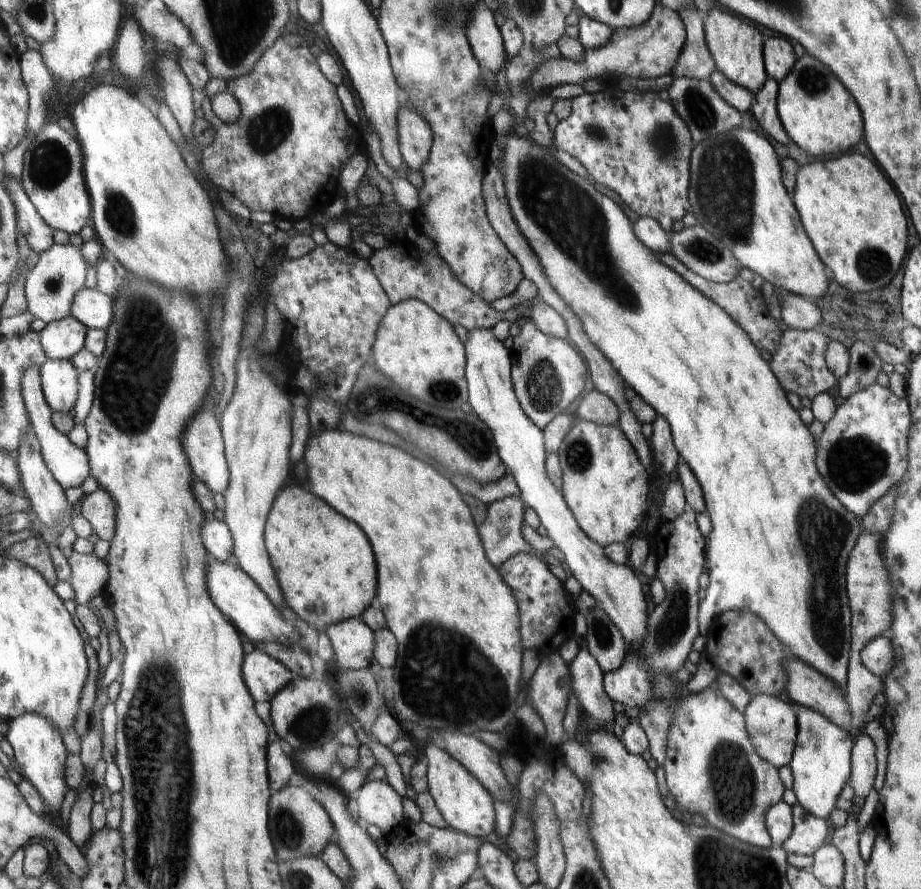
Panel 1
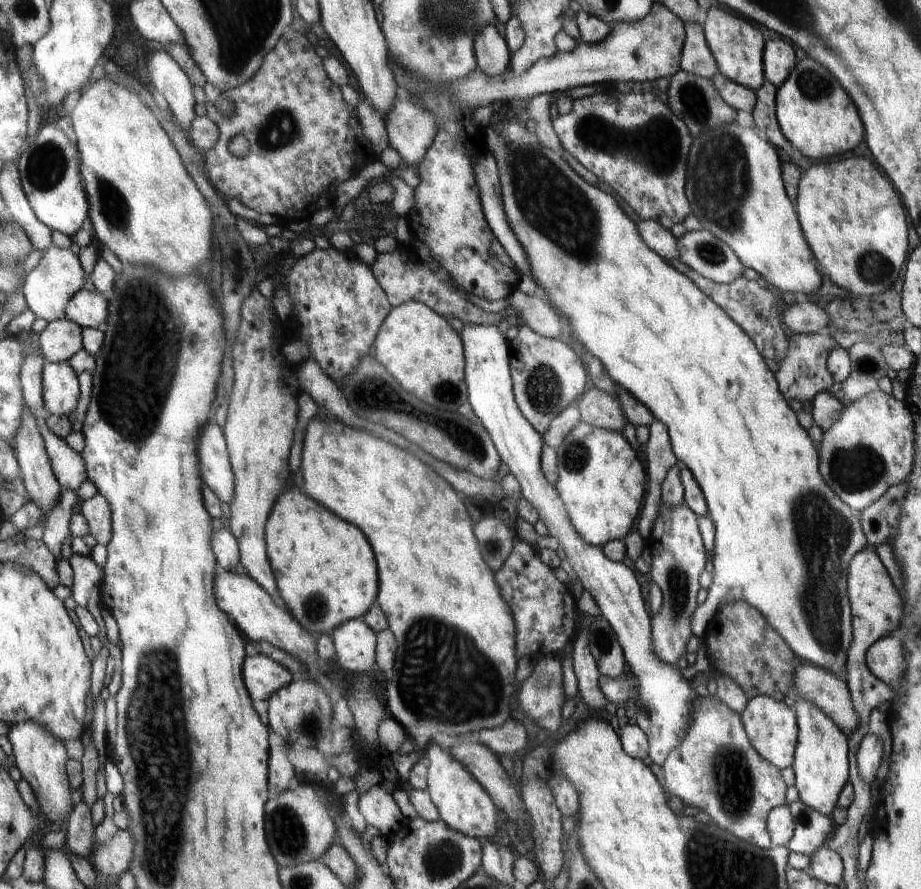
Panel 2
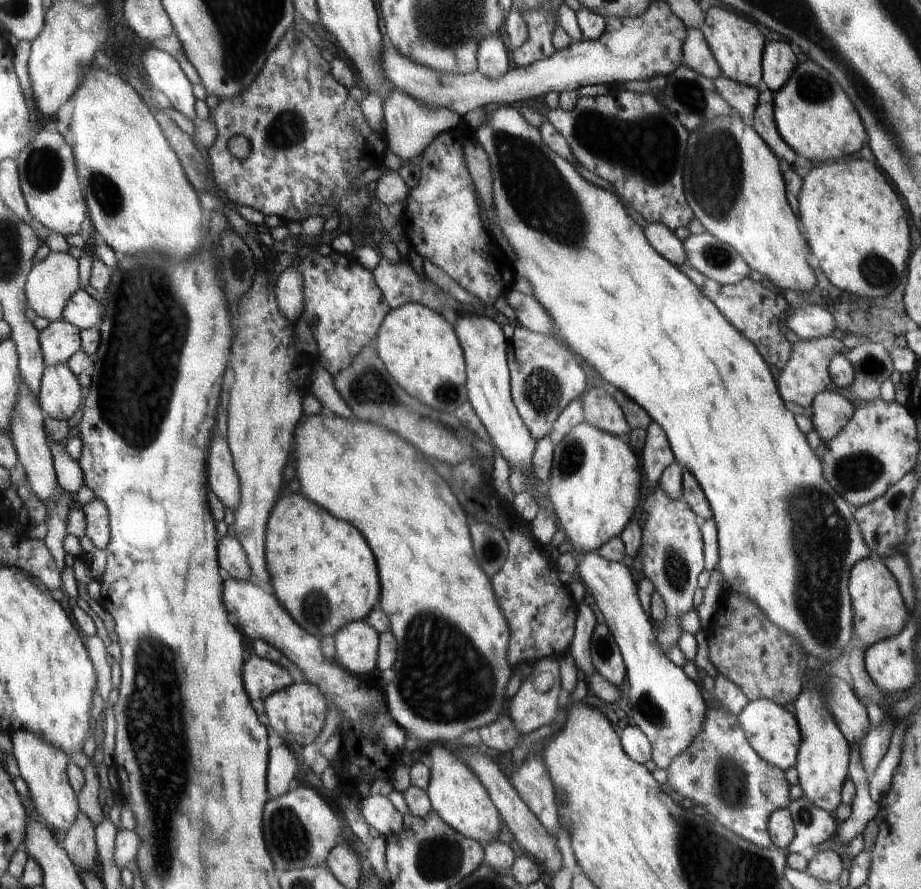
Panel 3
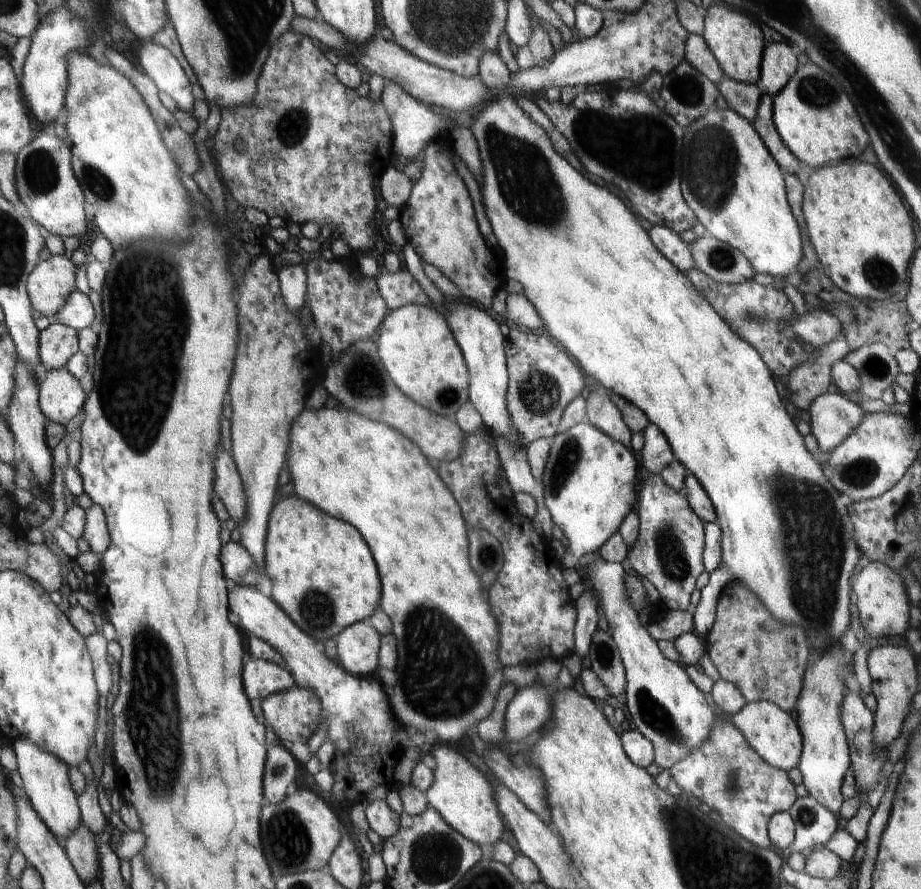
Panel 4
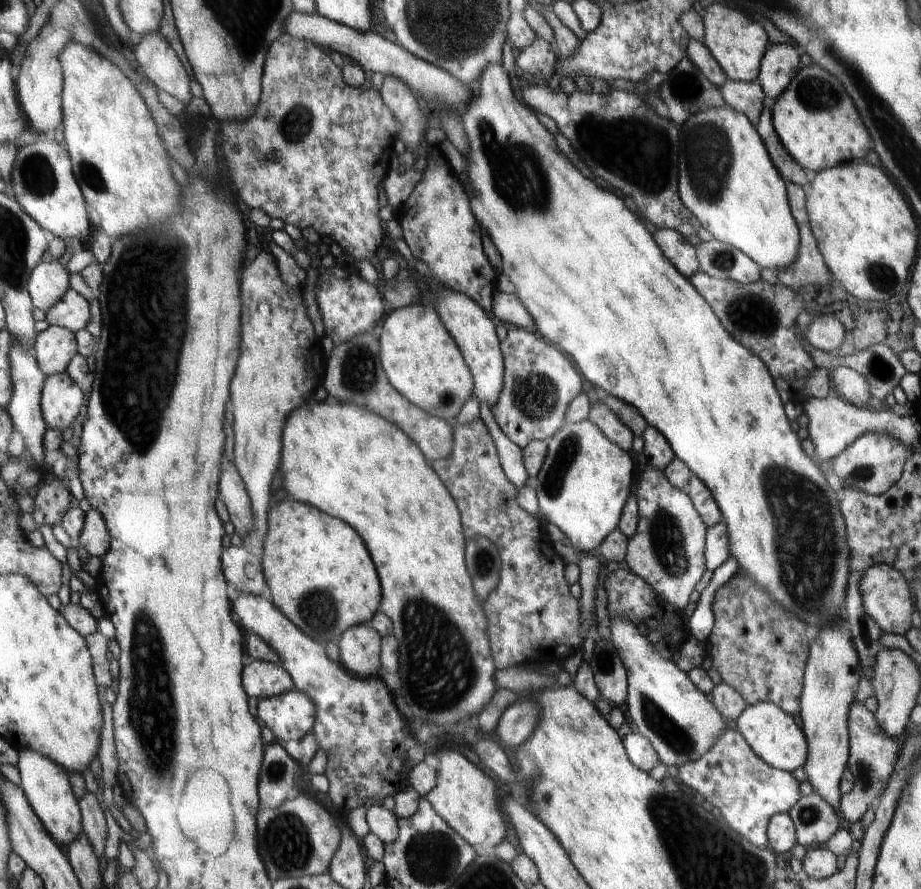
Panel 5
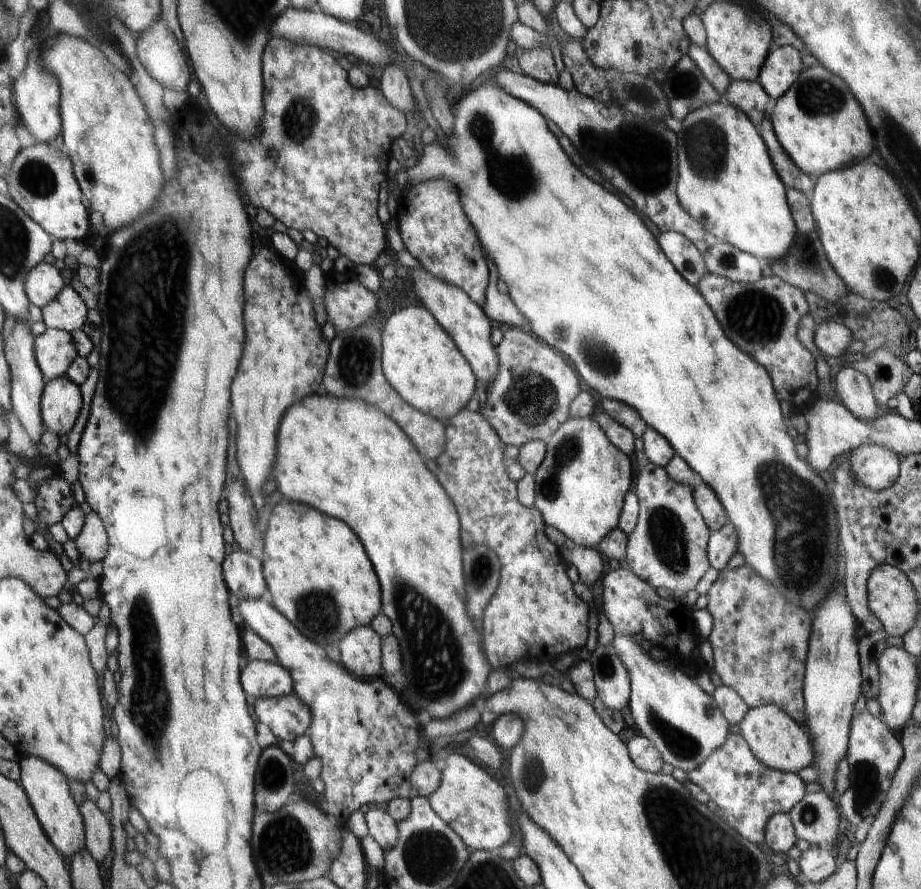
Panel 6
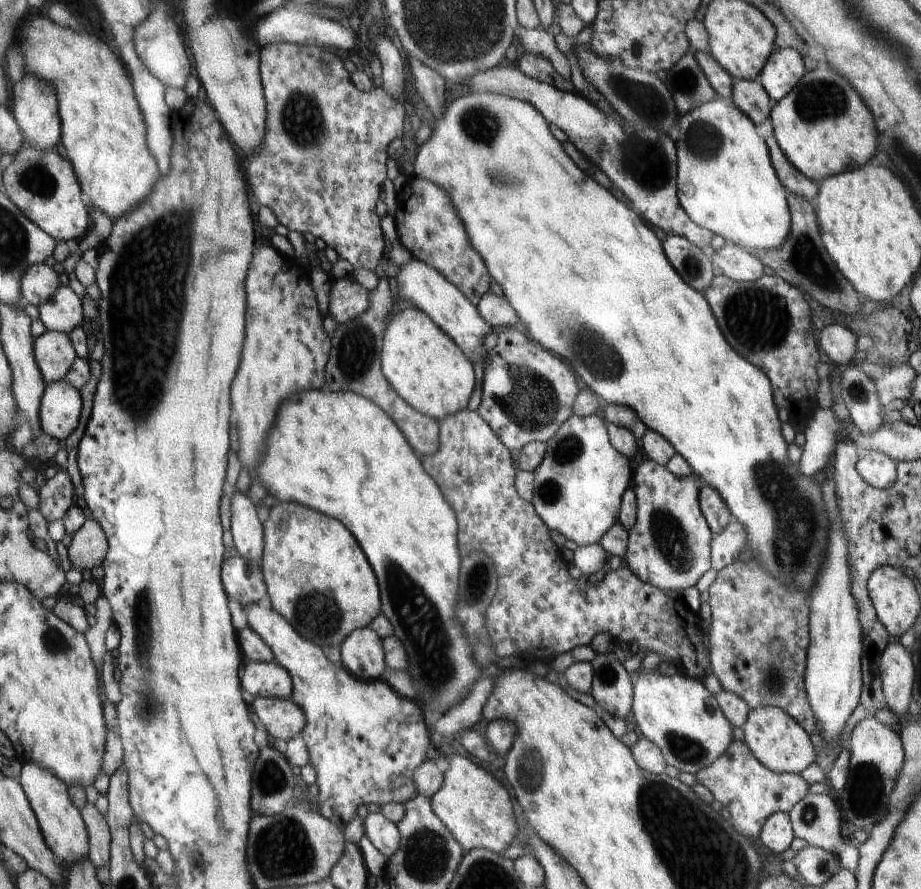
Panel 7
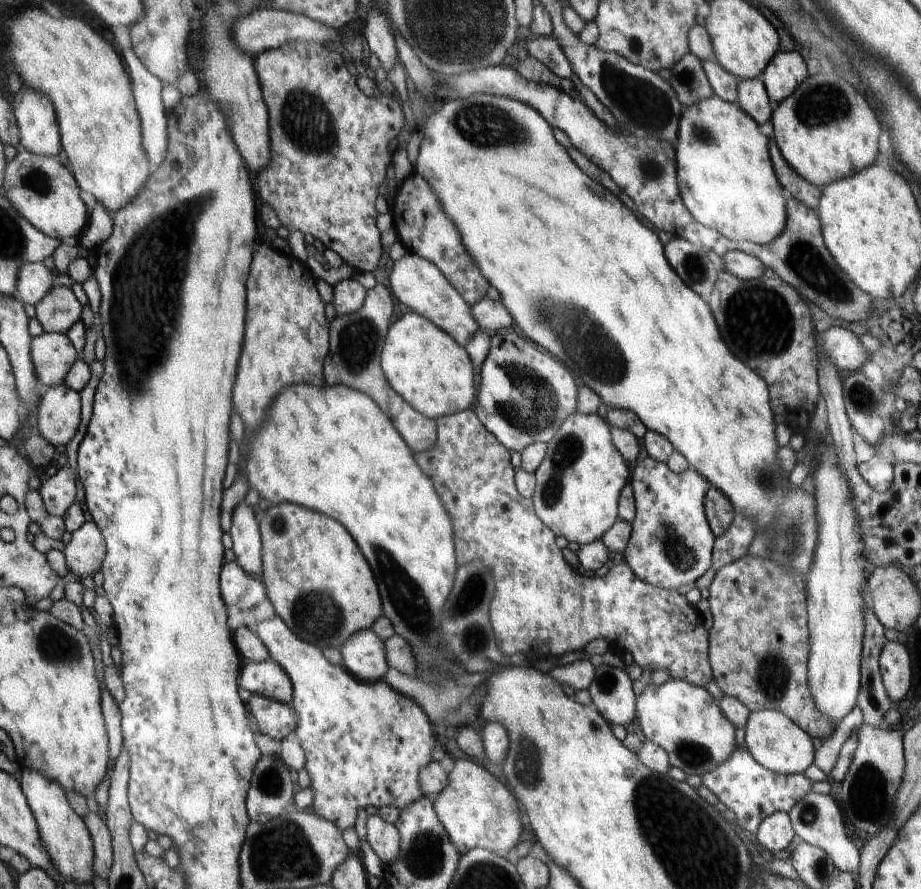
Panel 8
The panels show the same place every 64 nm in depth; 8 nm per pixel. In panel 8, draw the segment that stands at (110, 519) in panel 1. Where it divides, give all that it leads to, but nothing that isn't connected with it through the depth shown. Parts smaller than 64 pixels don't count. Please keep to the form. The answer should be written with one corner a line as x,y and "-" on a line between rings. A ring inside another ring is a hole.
94,521
87,522
73,533
73,538
65,549
67,566
79,582
103,572
108,554
108,545
100,526

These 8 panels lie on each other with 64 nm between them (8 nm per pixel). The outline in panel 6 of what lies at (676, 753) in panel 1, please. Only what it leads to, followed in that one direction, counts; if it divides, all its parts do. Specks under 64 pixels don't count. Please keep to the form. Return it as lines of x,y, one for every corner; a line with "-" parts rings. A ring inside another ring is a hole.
730,734
725,744
704,764
687,773
688,781
702,788
722,810
726,822
730,822
738,834
746,834
750,842
758,844
765,843
765,829
770,818
777,813
789,814
807,794
798,774
765,766
754,757
741,734

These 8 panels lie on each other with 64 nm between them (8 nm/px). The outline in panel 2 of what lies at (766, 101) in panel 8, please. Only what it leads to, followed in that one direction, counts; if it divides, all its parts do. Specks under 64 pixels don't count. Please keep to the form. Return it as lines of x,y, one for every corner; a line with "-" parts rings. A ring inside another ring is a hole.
720,71
716,73
712,81
717,93
728,106
739,112
744,119
748,120
752,116
756,106
755,91
726,78

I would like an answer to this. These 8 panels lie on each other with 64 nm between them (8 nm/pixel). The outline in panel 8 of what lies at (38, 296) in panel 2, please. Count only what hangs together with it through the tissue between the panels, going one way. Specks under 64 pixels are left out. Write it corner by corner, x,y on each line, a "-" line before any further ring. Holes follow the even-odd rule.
26,262
20,270
15,294
25,303
37,307
57,285
57,276
46,264

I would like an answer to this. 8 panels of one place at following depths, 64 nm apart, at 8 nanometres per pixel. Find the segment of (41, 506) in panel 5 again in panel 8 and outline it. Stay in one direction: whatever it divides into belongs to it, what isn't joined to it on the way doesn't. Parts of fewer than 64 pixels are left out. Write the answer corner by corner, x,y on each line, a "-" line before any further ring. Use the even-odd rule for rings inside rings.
70,466
59,468
57,474
49,477
40,489
48,510
54,516
65,518
72,505
77,502
76,474

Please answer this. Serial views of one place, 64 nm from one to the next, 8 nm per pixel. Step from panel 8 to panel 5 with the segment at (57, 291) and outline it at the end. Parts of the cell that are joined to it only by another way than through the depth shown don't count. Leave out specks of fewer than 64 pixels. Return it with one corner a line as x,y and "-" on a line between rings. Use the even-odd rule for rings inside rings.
70,288
62,302
47,313
47,321
51,326
69,328
74,332
80,332
90,326
92,322
92,306
86,296

